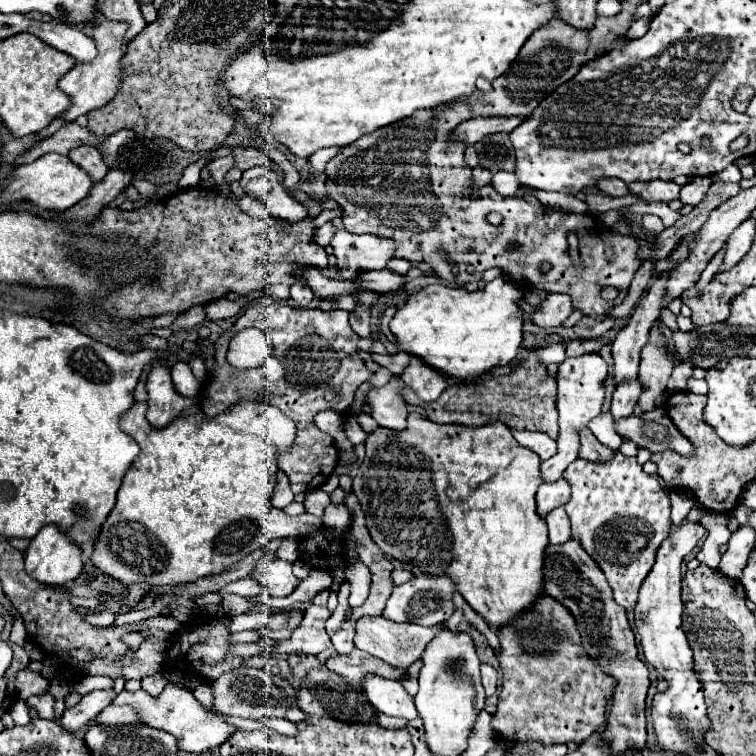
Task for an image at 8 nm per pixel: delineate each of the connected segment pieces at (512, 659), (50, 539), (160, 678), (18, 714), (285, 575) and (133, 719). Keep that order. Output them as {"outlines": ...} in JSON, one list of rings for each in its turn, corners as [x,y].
{"outlines":[[[[542,592],[536,602],[518,614],[514,622],[496,630],[500,640],[500,652],[496,654],[498,662],[502,664],[502,694],[500,706],[492,714],[490,726],[506,744],[506,748],[514,746],[552,746],[552,744],[566,744],[568,740],[584,742],[592,732],[604,728],[606,714],[608,714],[608,700],[612,698],[612,690],[616,680],[596,666],[596,660],[588,658],[582,648],[582,638],[576,628],[576,620],[572,612],[564,608],[556,598]]],[[[48,524],[26,550],[26,572],[42,584],[68,584],[82,572],[82,550],[66,532]]],[[[158,672],[158,674],[154,674],[154,676],[148,676],[148,678],[142,678],[142,690],[146,690],[150,696],[160,696],[160,692],[164,690],[164,686],[166,686],[166,676],[162,674],[162,672]]],[[[18,700],[18,702],[12,706],[10,714],[12,714],[12,718],[14,718],[14,722],[16,722],[18,726],[26,726],[26,724],[30,722],[30,706],[28,706],[24,700]]],[[[280,558],[260,560],[252,572],[252,578],[256,578],[262,584],[262,588],[274,598],[290,596],[300,584],[300,580],[292,574],[292,564]]],[[[124,704],[124,706],[106,706],[98,718],[96,718],[100,724],[104,726],[124,726],[124,724],[140,724],[140,718],[136,714],[136,710],[132,710],[132,706]]]]}

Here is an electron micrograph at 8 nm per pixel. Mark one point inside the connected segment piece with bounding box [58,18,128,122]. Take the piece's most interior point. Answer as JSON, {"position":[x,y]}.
{"position":[90,85]}

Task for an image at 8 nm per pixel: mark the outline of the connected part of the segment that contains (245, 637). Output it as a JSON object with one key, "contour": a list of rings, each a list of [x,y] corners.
{"contour":[[[245,630],[238,633],[233,633],[231,638],[234,643],[252,643],[260,639],[260,635],[255,630]]]}

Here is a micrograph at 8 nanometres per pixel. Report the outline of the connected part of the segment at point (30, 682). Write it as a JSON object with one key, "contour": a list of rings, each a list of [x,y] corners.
{"contour":[[[22,670],[16,674],[16,690],[20,698],[28,698],[32,694],[42,694],[48,688],[48,680],[32,670]]]}

